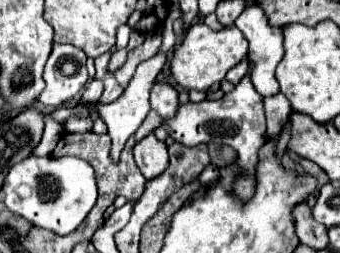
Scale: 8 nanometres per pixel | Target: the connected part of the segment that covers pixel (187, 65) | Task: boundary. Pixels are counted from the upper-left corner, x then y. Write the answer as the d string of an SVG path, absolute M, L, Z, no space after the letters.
M193 23L181 47L173 51L169 69L177 85L181 85L183 89L207 91L213 83L219 83L221 79L225 79L225 73L245 57L247 57L247 39L235 25L221 31L213 31L205 23Z

